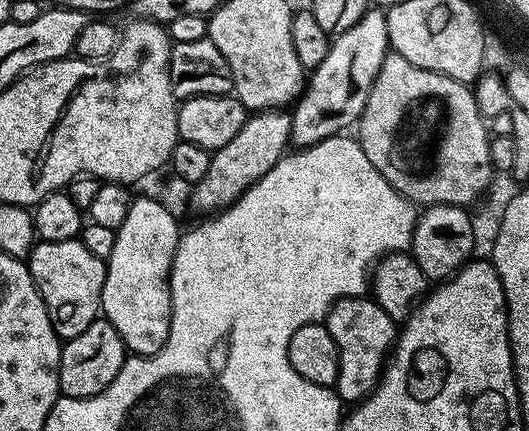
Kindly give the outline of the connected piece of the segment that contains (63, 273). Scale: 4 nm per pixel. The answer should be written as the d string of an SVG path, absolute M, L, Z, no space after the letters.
M80 237L71 240L55 240L54 242L38 241L28 254L27 265L35 288L41 293L41 298L45 302L49 319L58 338L68 340L79 336L79 332L85 331L101 314L101 297L103 296L107 262L106 259L95 256L87 248L87 244L81 242Z

